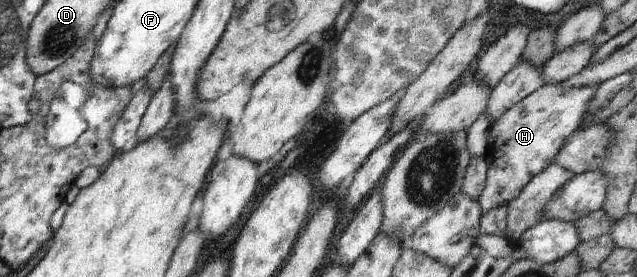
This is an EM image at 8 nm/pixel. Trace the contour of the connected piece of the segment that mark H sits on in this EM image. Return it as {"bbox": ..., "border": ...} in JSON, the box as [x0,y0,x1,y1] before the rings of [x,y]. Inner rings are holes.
{"bbox":[478,84,598,213],"border":[[[598,84],[581,87],[544,85],[491,125],[490,149],[484,157],[488,162],[487,183],[478,199],[483,213],[515,199],[536,175],[556,160],[566,139],[582,127],[585,112],[598,87]]]}

